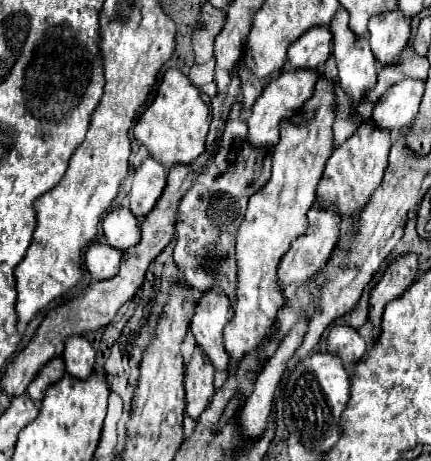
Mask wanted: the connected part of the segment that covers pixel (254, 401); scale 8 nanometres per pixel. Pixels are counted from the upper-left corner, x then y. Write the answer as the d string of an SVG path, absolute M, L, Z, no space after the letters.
M300 319L292 327L288 337L284 337L282 345L278 347L274 357L266 363L264 371L260 373L252 397L248 399L244 409L240 411L240 427L242 427L244 435L248 435L248 437L260 437L262 435L264 425L268 423L272 399L274 399L276 389L280 385L282 373L286 369L286 363L292 357L292 353L296 351L296 347L302 343L304 333L306 333L306 321Z

